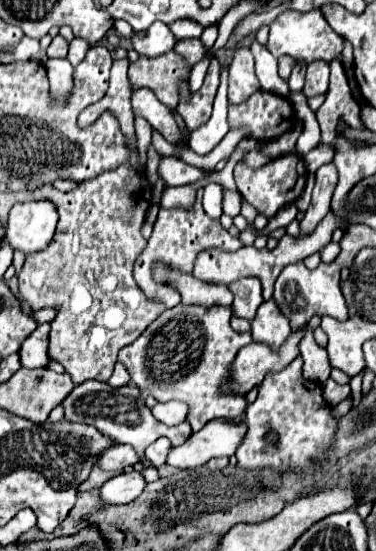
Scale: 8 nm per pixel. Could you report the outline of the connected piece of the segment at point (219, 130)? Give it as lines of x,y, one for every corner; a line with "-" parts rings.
228,67
221,69
219,91
217,91
217,97
215,97
211,119
205,125
201,125
197,131
191,133
189,147
197,155
205,156
207,153
211,153
213,147
217,147
229,131
229,123
227,123
228,72

